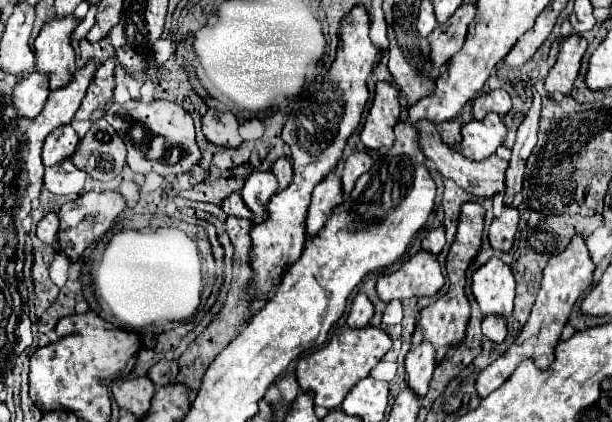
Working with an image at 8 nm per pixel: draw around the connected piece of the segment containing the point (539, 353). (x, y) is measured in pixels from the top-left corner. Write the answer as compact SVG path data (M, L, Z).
M573 237L563 253L549 259L549 263L543 271L543 281L541 281L541 289L537 293L535 305L533 305L531 315L529 315L527 323L523 325L519 337L499 359L495 359L491 365L487 365L477 375L475 389L477 389L477 395L481 399L487 397L489 393L493 393L495 389L499 389L511 377L511 373L517 369L517 365L525 359L533 359L537 369L541 369L541 371L549 369L549 365L553 363L555 345L557 345L559 335L561 335L561 331L567 323L569 313L571 313L575 301L587 291L587 287L593 281L593 269L595 269L595 265L593 265L593 261L589 257L589 251L587 251L587 245L581 237Z

